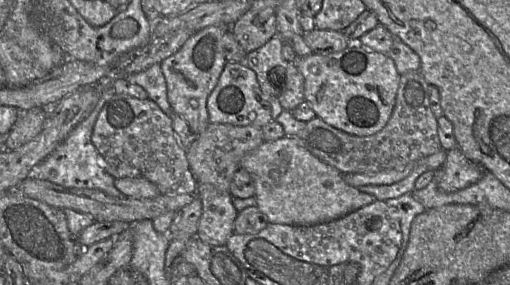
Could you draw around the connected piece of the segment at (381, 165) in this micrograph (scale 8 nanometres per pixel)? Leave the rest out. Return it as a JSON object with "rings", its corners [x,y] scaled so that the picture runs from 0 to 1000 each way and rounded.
{"rings":[[[804,249],[784,263],[767,411],[743,463],[725,477],[688,474],[647,442],[618,407],[576,481],[582,481],[612,544],[671,611],[786,596],[798,579],[812,579],[825,558],[867,526],[857,418],[841,365],[841,295],[824,249]]]}

